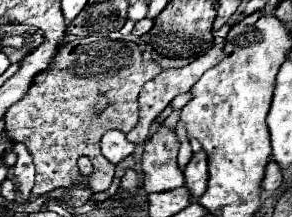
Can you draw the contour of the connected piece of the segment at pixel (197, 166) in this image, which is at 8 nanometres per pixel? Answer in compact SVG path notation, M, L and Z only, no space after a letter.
M200 150L198 154L192 156L192 160L188 162L186 170L184 170L184 178L186 178L186 188L190 190L192 198L198 200L200 194L206 190L206 182L208 182L208 166L206 166L206 154L204 150Z

